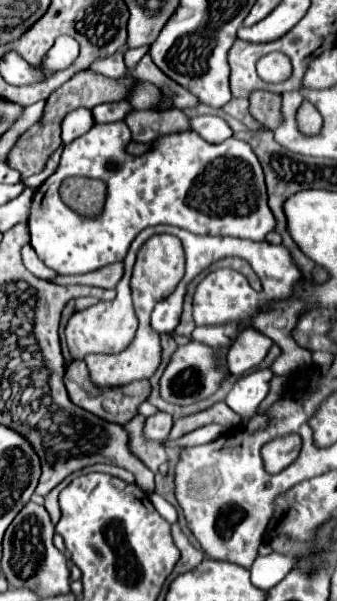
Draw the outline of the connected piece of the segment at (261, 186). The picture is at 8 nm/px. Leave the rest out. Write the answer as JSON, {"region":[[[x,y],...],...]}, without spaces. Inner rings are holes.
{"region":[[[124,121],[95,124],[85,135],[63,147],[57,171],[37,189],[29,215],[31,247],[35,249],[39,259],[59,275],[89,273],[103,265],[125,259],[129,245],[137,237],[137,233],[159,223],[175,225],[197,235],[229,235],[251,241],[263,241],[271,231],[275,231],[277,221],[273,219],[273,211],[269,211],[265,173],[249,143],[229,137],[227,141],[213,145],[195,131],[185,131],[159,137],[155,141],[155,149],[141,156],[129,155],[125,151],[128,143],[129,128]],[[69,177],[101,179],[107,185],[107,199],[103,211],[97,217],[83,217],[69,205],[65,205],[59,189],[61,183]]]}

